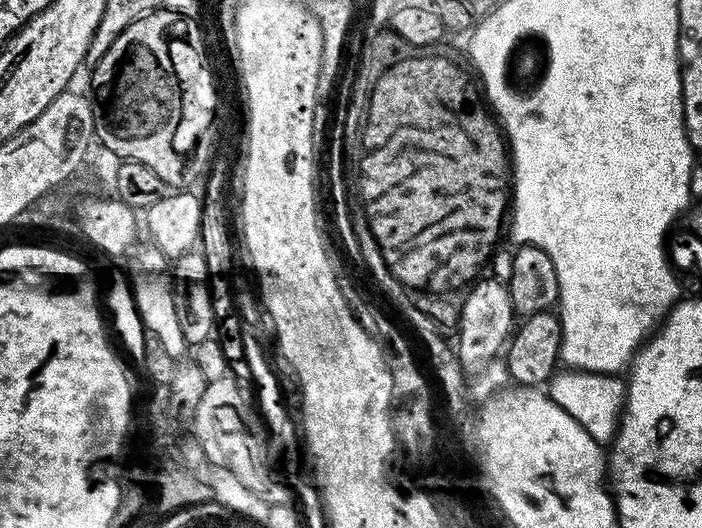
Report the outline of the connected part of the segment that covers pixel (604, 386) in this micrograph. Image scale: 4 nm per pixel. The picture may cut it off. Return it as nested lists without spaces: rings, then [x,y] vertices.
[[[557,371],[551,377],[550,395],[552,400],[558,402],[558,406],[562,406],[562,410],[566,410],[566,414],[570,414],[570,418],[574,418],[574,422],[582,425],[595,438],[597,444],[611,445],[620,431],[624,401],[628,399],[625,381],[619,375],[607,372],[563,371]]]

